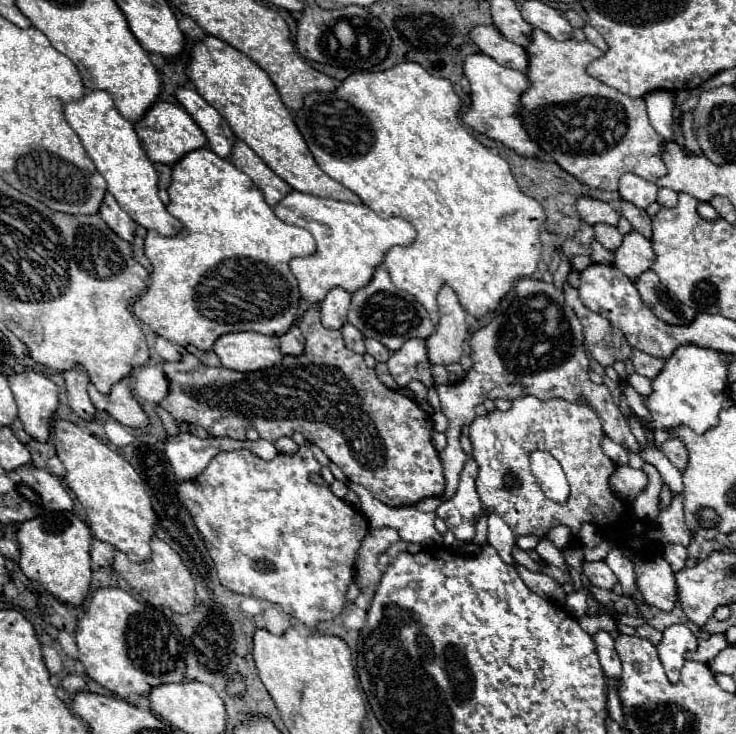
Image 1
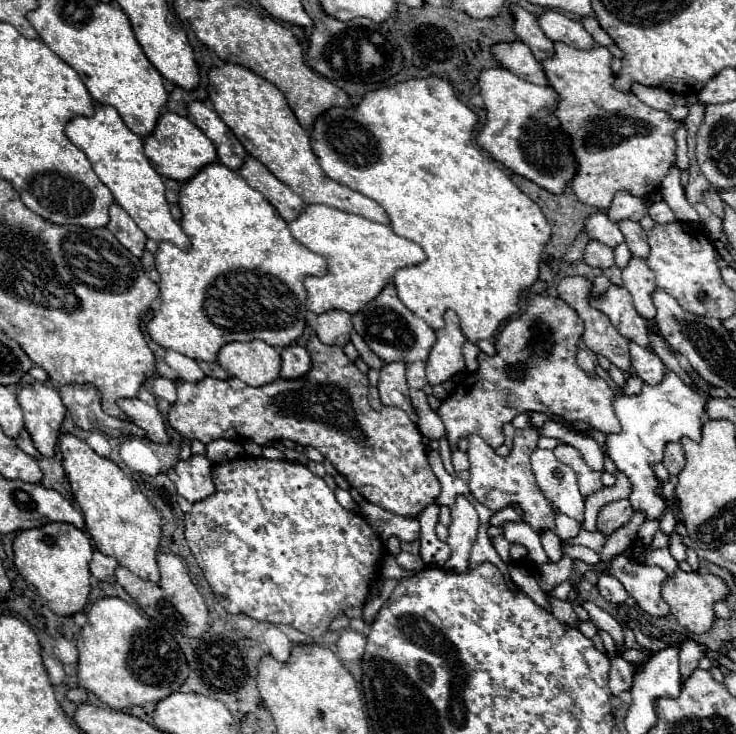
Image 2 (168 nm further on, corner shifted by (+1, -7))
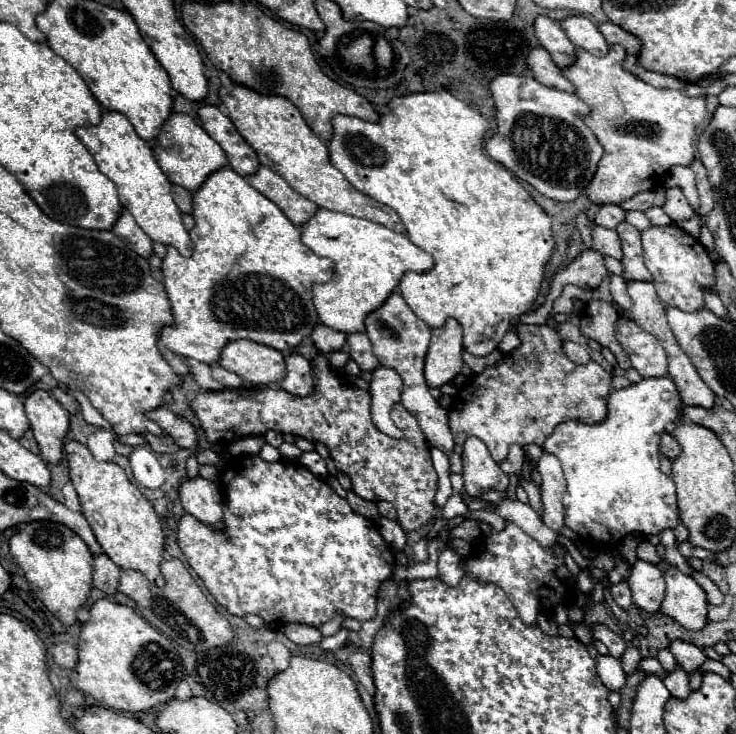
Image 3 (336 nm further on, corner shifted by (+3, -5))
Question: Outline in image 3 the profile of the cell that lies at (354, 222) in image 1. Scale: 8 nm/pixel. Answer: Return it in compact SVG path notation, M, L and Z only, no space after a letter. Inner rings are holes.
M319 209L301 225L301 241L315 255L335 261L333 279L323 285L313 285L313 305L323 325L343 333L365 331L365 317L385 303L407 271L427 273L435 265L433 257L413 245L407 235L367 219L327 209Z

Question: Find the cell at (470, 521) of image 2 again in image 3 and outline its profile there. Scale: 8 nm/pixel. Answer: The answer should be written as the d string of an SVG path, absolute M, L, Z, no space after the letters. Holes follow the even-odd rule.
M445 549L441 555L439 555L439 563L437 563L437 569L439 569L439 579L443 583L447 583L449 587L457 587L461 577L465 575L465 569L463 569L463 559L451 551L451 549Z

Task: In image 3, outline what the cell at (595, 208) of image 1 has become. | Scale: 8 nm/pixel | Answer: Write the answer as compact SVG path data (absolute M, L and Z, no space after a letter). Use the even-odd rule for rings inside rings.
M593 227L593 249L599 251L601 255L609 255L613 259L621 259L621 243L617 237L615 229L605 229L605 227Z

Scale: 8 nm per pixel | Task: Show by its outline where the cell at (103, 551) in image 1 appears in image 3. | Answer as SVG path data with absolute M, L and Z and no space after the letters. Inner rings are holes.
M105 553L97 555L93 563L93 587L101 589L107 595L115 595L119 585L119 573L121 569Z

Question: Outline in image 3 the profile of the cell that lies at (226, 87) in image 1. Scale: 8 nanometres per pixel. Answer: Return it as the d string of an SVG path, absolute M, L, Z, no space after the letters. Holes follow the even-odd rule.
M235 85L231 91L221 89L221 99L231 113L231 121L237 127L237 131L259 155L261 165L281 175L297 193L315 201L323 209L339 211L353 217L363 217L381 223L397 233L405 233L405 225L401 223L399 215L391 207L357 191L345 179L345 175L331 165L327 143L323 143L319 135L315 135L307 127L303 115L289 99L275 97L275 95L259 95L243 85Z

